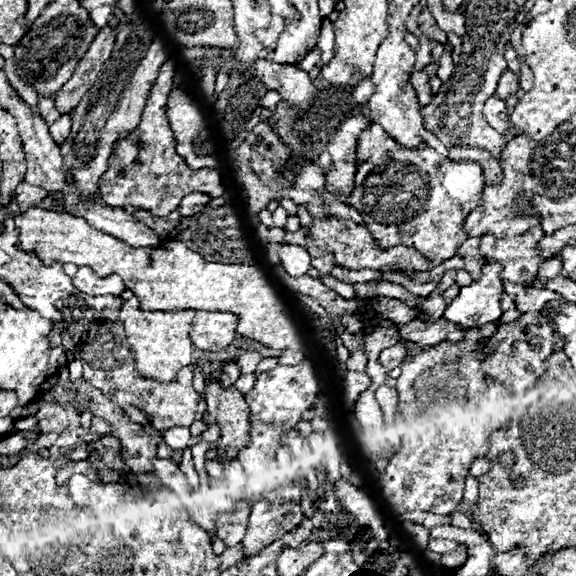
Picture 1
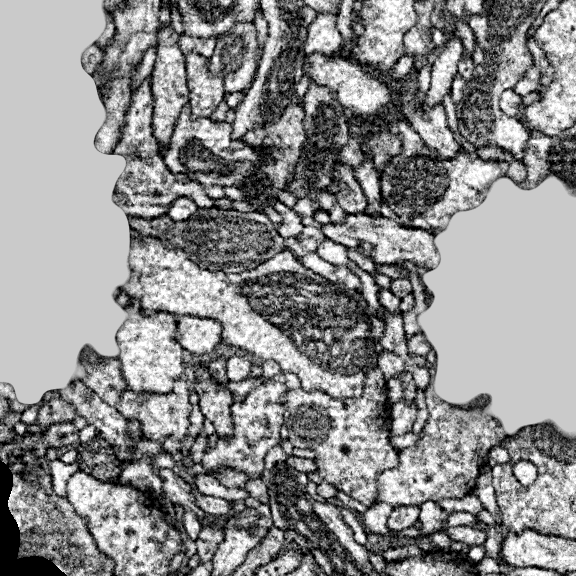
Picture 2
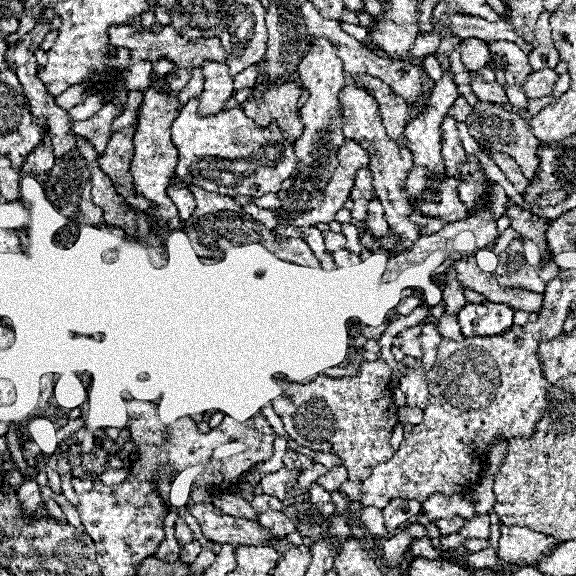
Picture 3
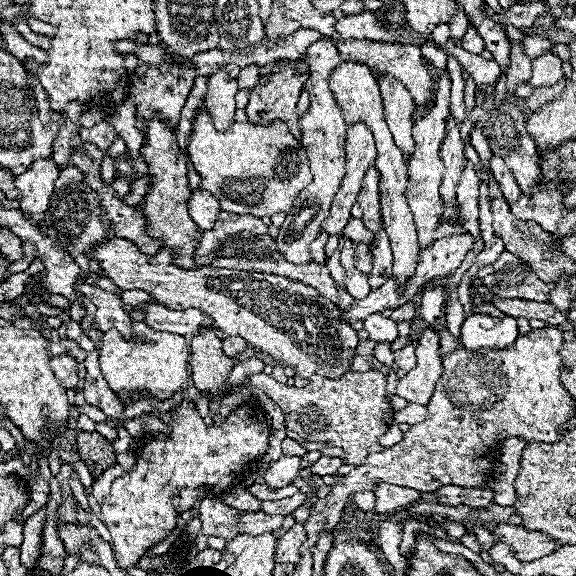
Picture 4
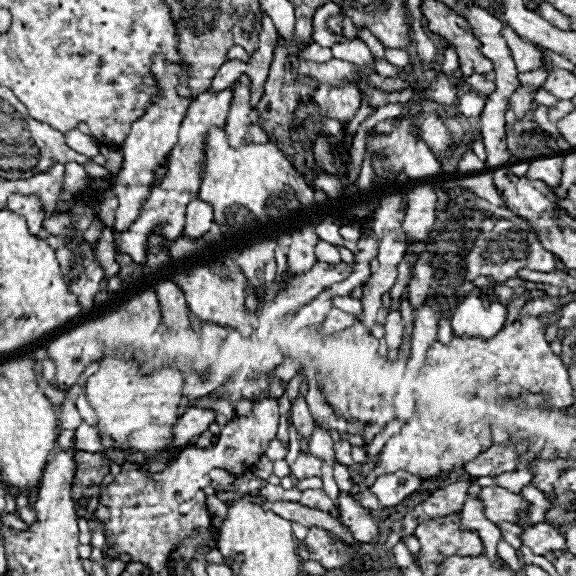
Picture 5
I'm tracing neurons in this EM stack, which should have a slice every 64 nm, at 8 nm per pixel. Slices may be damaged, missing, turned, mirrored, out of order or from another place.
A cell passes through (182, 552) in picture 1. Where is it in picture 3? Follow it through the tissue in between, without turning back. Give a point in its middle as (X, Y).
(126, 521)

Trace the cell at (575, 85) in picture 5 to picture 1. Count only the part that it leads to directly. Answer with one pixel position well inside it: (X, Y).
(508, 85)

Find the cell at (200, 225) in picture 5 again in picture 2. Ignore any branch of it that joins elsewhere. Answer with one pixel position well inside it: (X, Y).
(182, 209)

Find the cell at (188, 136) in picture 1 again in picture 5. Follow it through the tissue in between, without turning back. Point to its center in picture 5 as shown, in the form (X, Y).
(259, 201)

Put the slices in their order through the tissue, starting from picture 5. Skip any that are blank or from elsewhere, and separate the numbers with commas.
5, 4, 3, 2, 1

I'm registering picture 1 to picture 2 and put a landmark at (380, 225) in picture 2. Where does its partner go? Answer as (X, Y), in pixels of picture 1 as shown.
(355, 236)

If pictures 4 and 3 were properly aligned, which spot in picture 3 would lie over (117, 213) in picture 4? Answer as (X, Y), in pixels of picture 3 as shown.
(108, 202)

